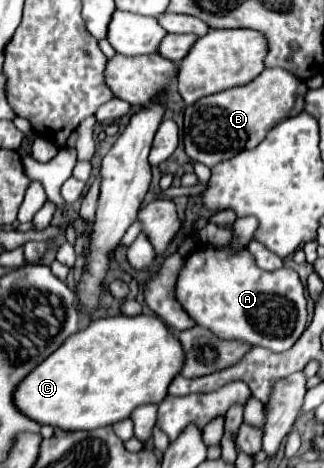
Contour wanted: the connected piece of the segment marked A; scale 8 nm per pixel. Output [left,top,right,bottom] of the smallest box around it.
[175,245,307,353]

